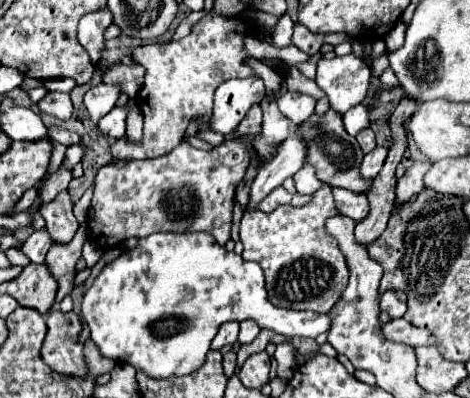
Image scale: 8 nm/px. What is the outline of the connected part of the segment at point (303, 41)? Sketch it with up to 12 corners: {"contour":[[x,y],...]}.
{"contour":[[295,23],[291,43],[315,55],[329,43],[327,35],[315,35]]}

